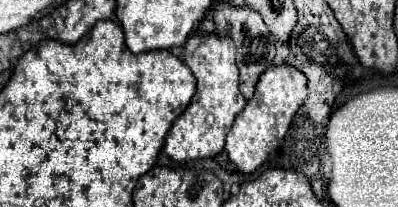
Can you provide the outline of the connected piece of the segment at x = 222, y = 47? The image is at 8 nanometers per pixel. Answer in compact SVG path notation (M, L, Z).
M194 32L182 50L182 62L196 76L196 94L192 96L188 108L178 120L174 120L164 152L176 162L188 162L198 158L212 158L224 148L226 134L234 124L236 114L244 108L246 100L238 90L238 66L236 48L228 36L218 36L214 32Z

